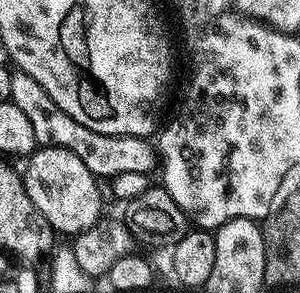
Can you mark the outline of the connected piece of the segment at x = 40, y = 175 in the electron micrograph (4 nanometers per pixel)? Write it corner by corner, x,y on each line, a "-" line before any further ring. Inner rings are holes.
39,147
26,163
27,173
21,177
23,184
52,232
59,234
60,231
63,235
76,237
100,226
104,218
100,180
92,171
85,169
85,161
81,161
81,157
69,153
64,147

